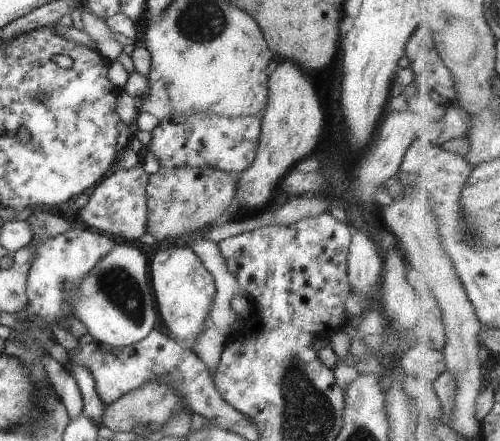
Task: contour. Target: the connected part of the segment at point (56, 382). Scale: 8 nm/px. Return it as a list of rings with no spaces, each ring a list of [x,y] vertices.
[[[42,353],[40,355],[40,364],[44,369],[45,376],[48,378],[51,389],[62,402],[66,416],[69,420],[76,419],[81,413],[83,399],[73,377],[63,370],[56,358],[48,354]]]

